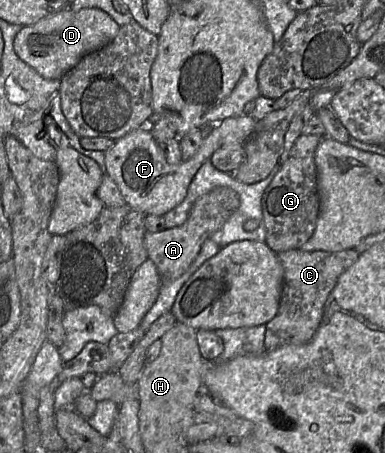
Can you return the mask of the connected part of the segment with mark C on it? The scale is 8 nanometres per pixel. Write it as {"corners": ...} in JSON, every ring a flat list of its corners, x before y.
{"corners":[[351,248,336,252,291,249,279,252,277,256,284,271,283,287,278,312,265,325,265,351,272,351,283,345,305,344,313,338,322,321,329,294,339,277,360,255]]}

